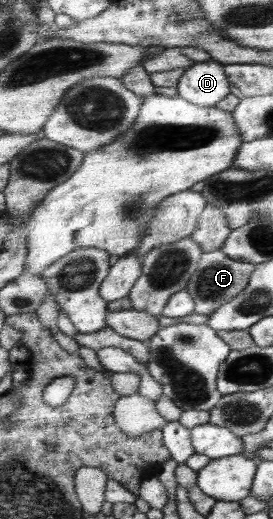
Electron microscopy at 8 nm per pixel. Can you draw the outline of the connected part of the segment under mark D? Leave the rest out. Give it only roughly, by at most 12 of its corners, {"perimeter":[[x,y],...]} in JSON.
{"perimeter":[[213,59],[188,69],[178,88],[204,107],[233,92],[227,65]]}

